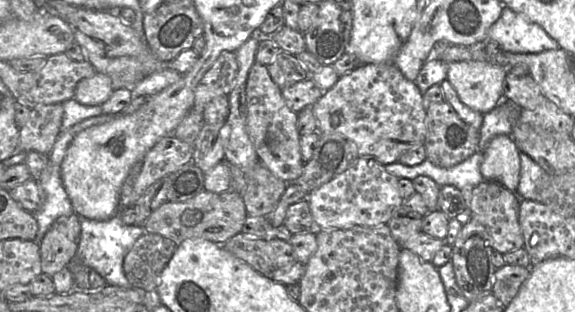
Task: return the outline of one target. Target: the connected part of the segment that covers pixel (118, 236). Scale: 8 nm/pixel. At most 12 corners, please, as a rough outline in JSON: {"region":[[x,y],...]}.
{"region":[[119,215],[80,218],[75,258],[107,284],[132,288],[125,256],[146,233]]}

